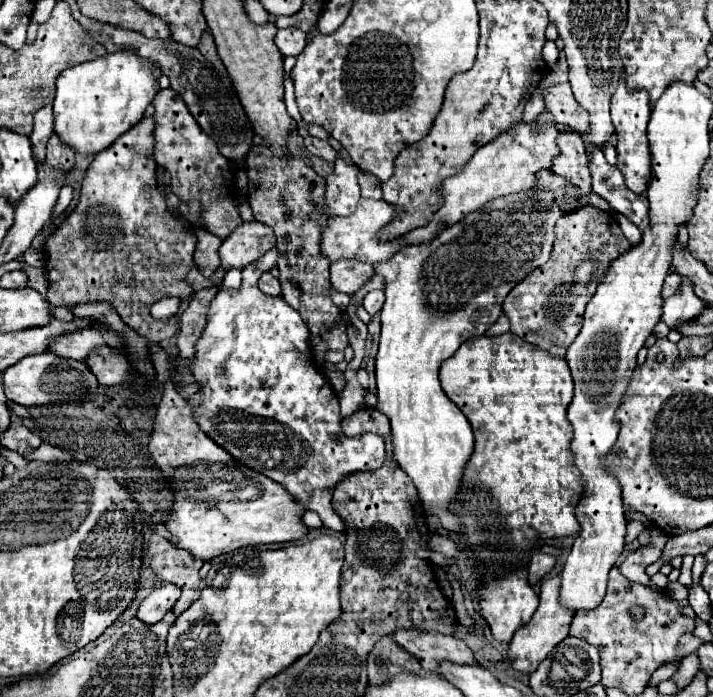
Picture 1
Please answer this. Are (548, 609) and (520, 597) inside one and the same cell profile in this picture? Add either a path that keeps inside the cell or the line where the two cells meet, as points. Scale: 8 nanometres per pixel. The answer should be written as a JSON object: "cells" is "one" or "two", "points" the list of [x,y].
{"cells":"two","points":[[505,646],[510,644],[514,633],[530,621],[538,608],[539,595]]}

